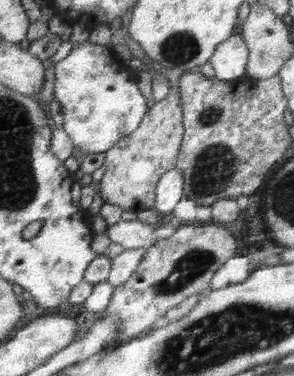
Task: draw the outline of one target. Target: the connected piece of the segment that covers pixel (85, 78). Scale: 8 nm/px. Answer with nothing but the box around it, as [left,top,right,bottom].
[55,40,149,155]

